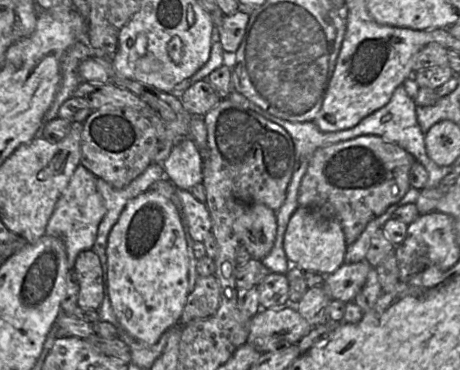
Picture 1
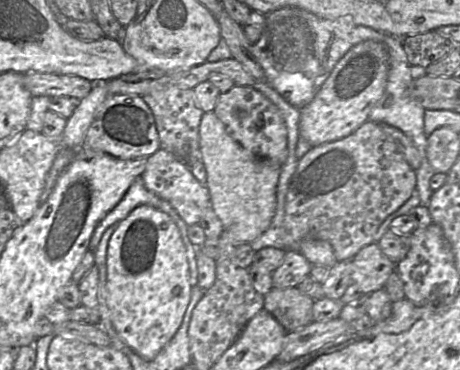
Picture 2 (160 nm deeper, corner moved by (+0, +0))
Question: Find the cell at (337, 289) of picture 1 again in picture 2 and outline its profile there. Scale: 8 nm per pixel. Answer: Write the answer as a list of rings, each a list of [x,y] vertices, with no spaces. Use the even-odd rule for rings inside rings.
[[[374,241],[359,250],[351,259],[352,284],[362,295],[369,295],[375,290],[385,289],[385,283],[396,264],[380,249]]]

